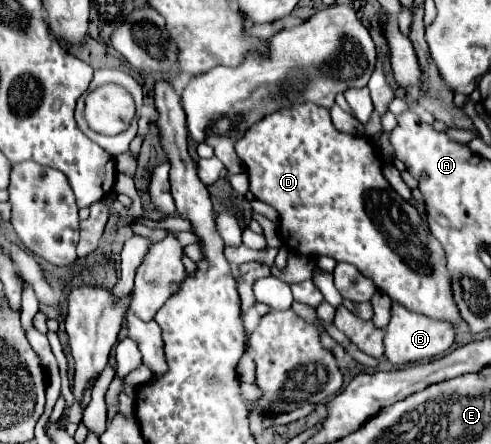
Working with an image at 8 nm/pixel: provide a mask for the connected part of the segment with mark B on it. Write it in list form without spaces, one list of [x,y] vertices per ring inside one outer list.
[[[393,303],[393,315],[385,331],[385,357],[395,367],[405,367],[417,361],[431,361],[437,355],[445,353],[455,341],[455,331],[445,321],[433,321],[425,315],[411,313],[405,307]]]

